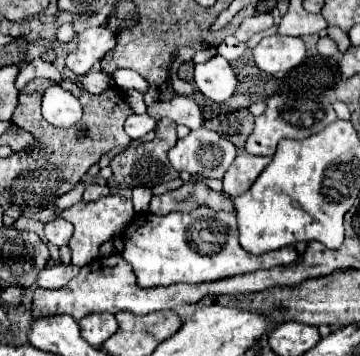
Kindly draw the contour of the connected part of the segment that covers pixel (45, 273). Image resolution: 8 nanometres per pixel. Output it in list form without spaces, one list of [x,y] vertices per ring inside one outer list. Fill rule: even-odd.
[[[55,265],[55,267],[43,269],[43,271],[39,273],[37,285],[43,287],[43,289],[61,289],[61,287],[65,287],[77,273],[79,273],[79,269],[73,267],[73,265]]]

